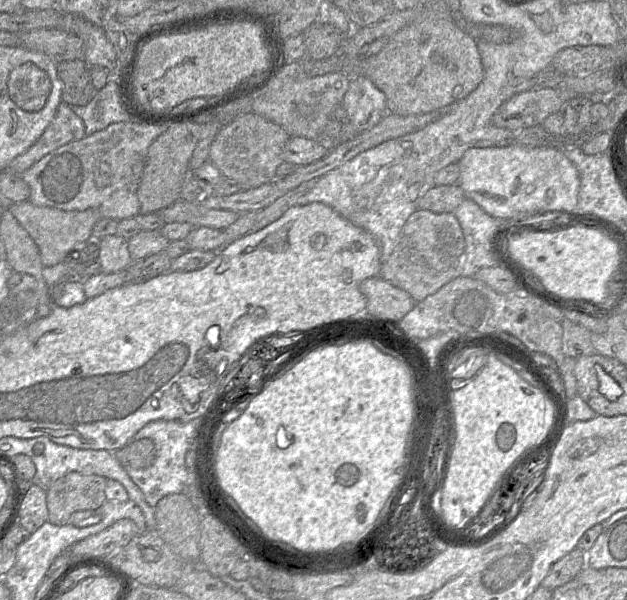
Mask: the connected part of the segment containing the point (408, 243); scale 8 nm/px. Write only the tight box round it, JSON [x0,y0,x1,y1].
[379,210,464,302]

